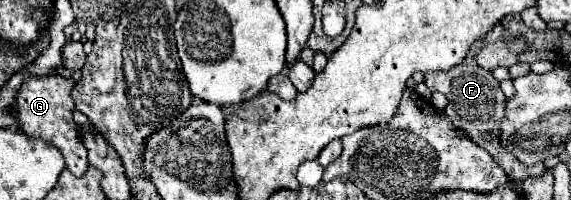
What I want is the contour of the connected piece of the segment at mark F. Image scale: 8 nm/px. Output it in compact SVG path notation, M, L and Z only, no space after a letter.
M496 24L492 28L490 34L486 34L482 40L476 42L476 46L470 48L466 60L460 64L460 66L454 66L452 70L446 70L446 72L426 72L424 74L424 82L430 90L438 90L442 92L446 98L448 98L448 104L444 108L444 114L450 118L450 122L464 130L464 134L476 142L478 146L482 146L484 150L488 150L494 160L504 168L504 172L518 180L518 182L524 182L526 178L530 176L540 176L546 172L546 166L544 162L538 162L534 166L526 166L522 164L518 158L514 158L504 146L502 146L502 136L500 136L500 122L504 120L504 114L506 114L506 98L500 90L500 82L492 76L490 70L484 70L480 66L476 66L476 54L490 42L496 42L496 40L502 40L506 36L506 28L502 24Z

